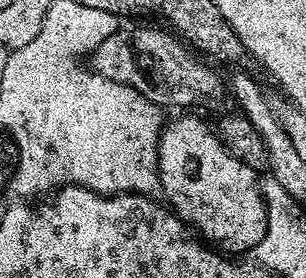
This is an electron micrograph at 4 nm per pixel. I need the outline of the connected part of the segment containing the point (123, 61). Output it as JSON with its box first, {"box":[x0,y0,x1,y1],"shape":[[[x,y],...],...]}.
{"box":[89,23,225,107],"shape":[[[143,23],[136,25],[139,25],[136,29],[119,28],[91,52],[89,65],[94,72],[105,79],[133,87],[133,91],[145,95],[145,99],[160,107],[215,105],[223,93],[225,97],[224,79],[222,81],[210,69],[212,66],[196,56],[178,36],[162,33],[159,29],[146,29]]]}

